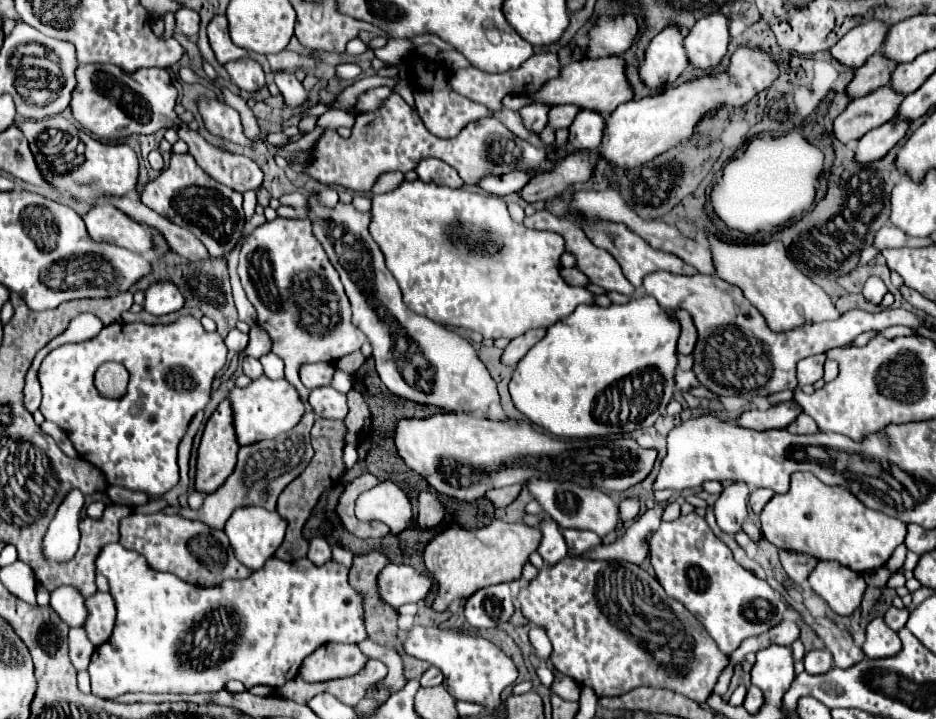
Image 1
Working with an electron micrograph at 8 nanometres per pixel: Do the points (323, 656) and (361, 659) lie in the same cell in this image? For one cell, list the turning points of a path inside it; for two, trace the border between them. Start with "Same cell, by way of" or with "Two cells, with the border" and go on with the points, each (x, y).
Same cell, by way of (332, 666)

